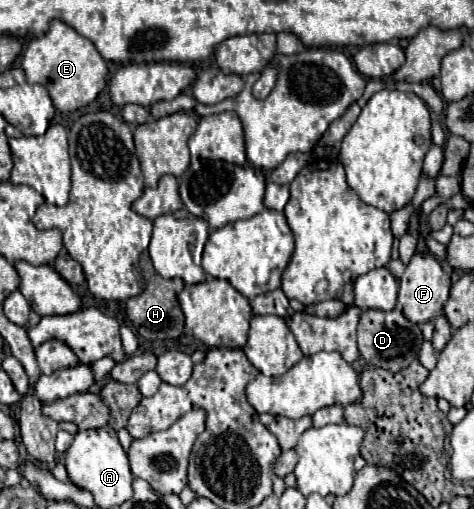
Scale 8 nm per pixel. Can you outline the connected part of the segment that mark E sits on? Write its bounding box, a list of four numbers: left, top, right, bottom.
[22,20,108,112]

